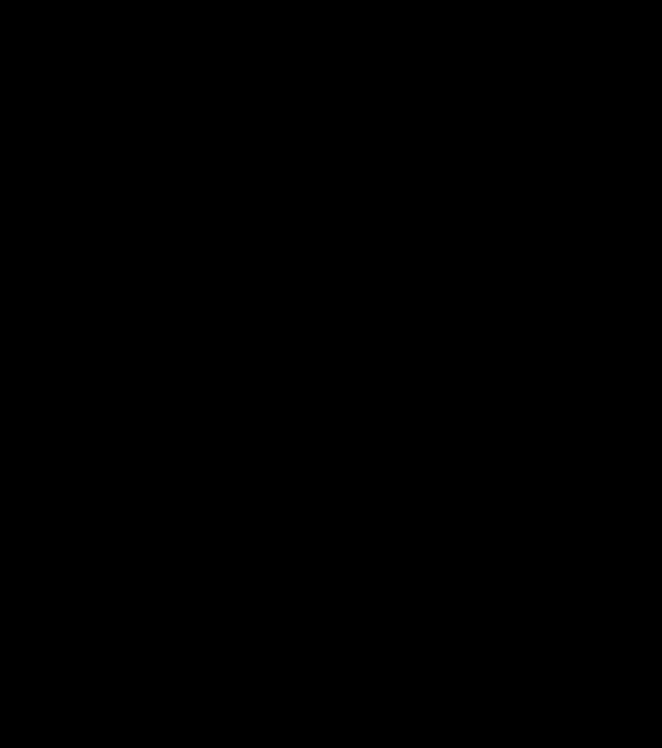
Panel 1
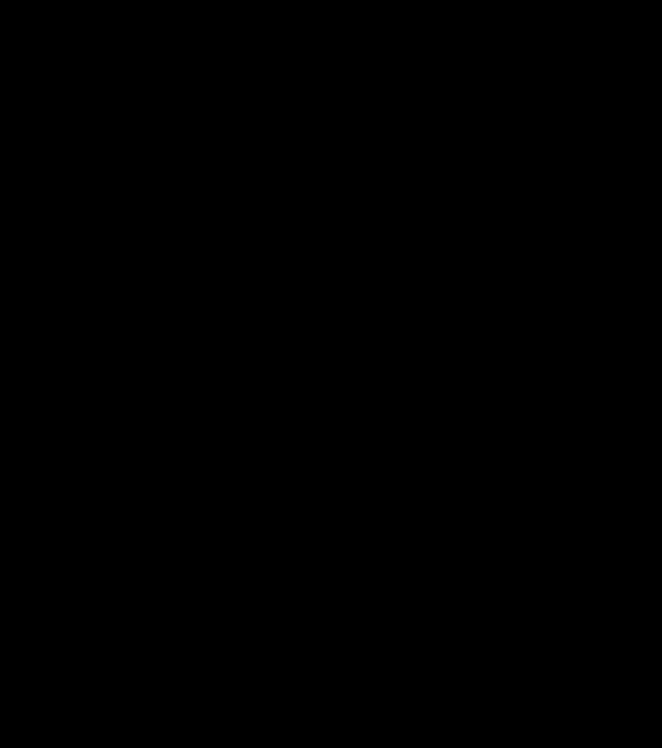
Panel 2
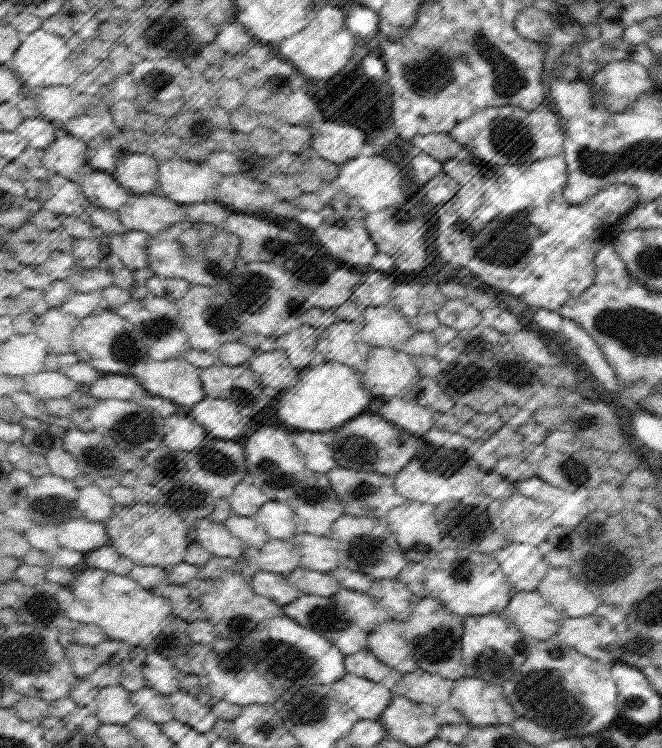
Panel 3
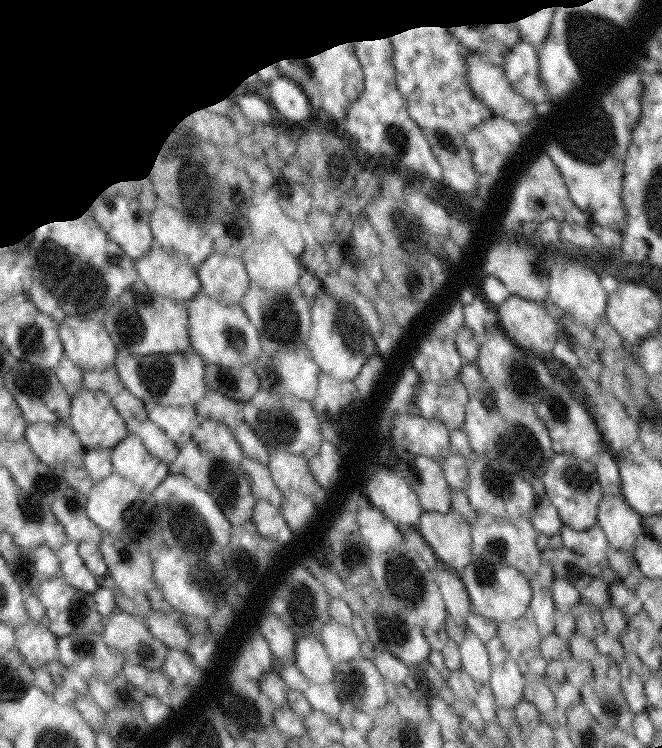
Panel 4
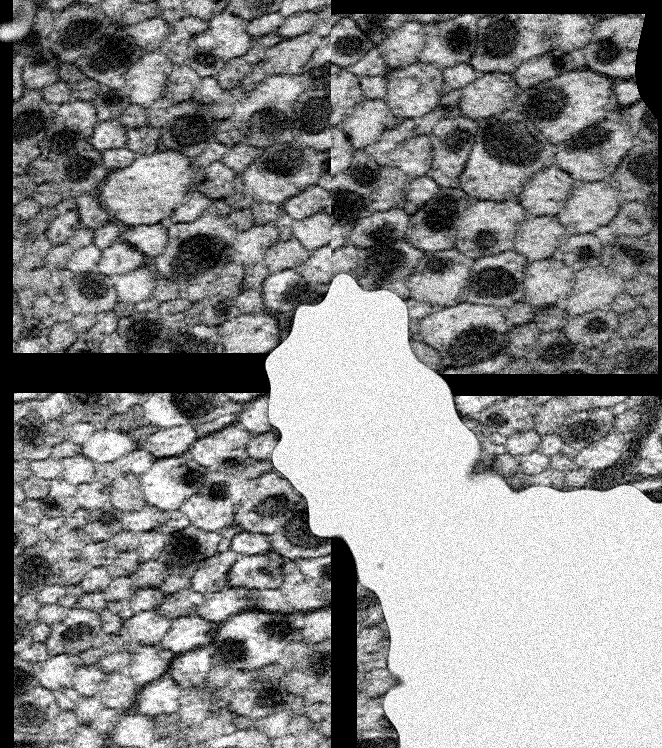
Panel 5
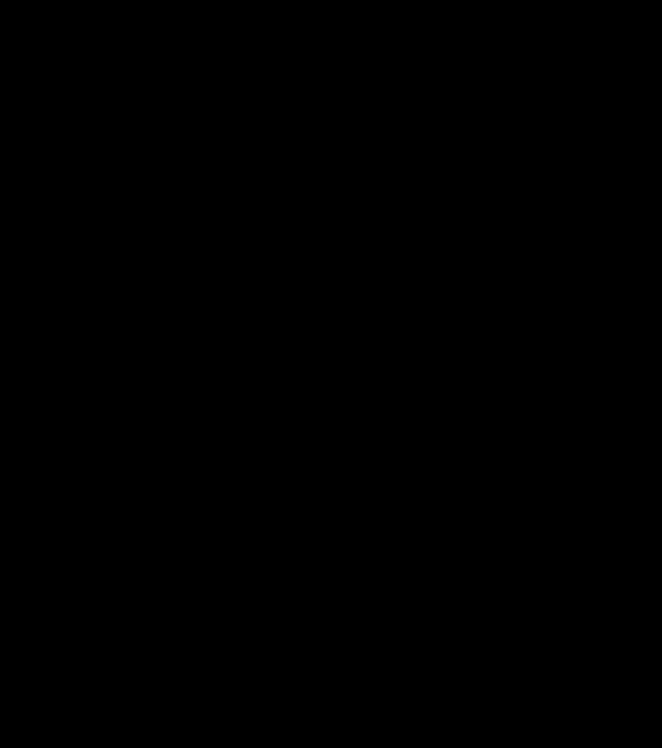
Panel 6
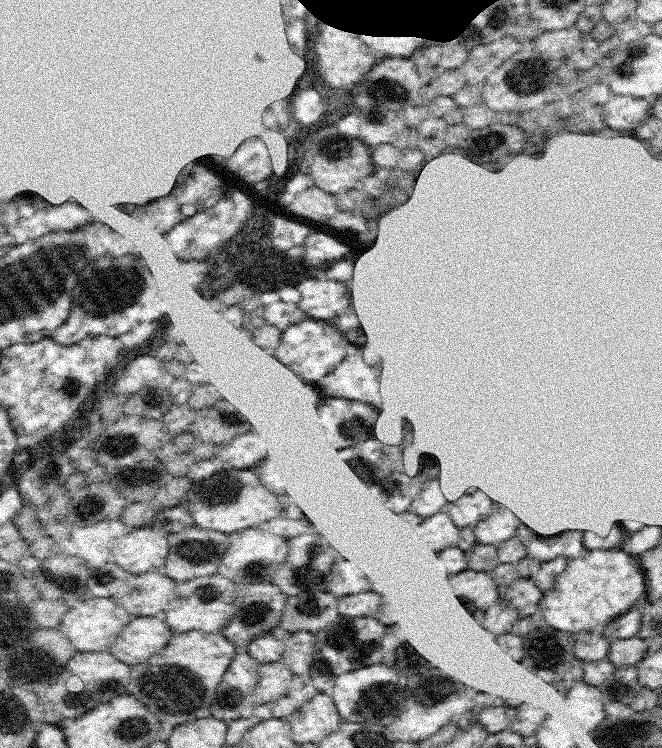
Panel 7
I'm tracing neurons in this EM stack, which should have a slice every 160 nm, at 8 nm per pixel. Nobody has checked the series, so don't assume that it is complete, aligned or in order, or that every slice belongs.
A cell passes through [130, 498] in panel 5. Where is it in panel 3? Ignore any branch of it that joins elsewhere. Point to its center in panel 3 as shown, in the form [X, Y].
[57, 327]

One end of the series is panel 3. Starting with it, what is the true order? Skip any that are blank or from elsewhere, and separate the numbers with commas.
3, 4, 5, 7

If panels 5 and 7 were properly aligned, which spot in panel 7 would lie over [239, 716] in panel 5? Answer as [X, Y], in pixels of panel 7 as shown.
[515, 126]

